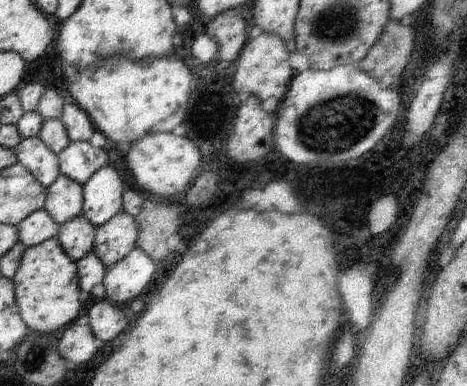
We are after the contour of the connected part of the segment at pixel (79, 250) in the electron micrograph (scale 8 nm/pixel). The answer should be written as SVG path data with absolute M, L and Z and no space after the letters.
M80 215L63 223L57 238L72 259L83 260L94 252L98 228L86 216Z

